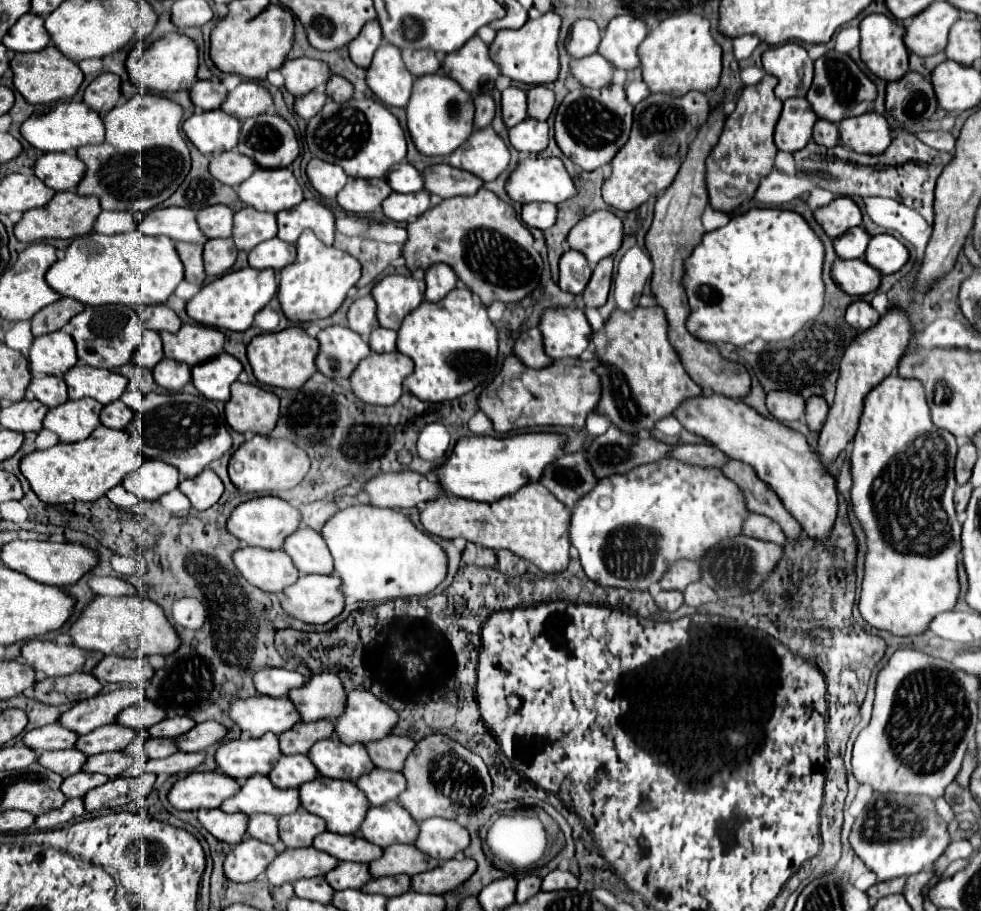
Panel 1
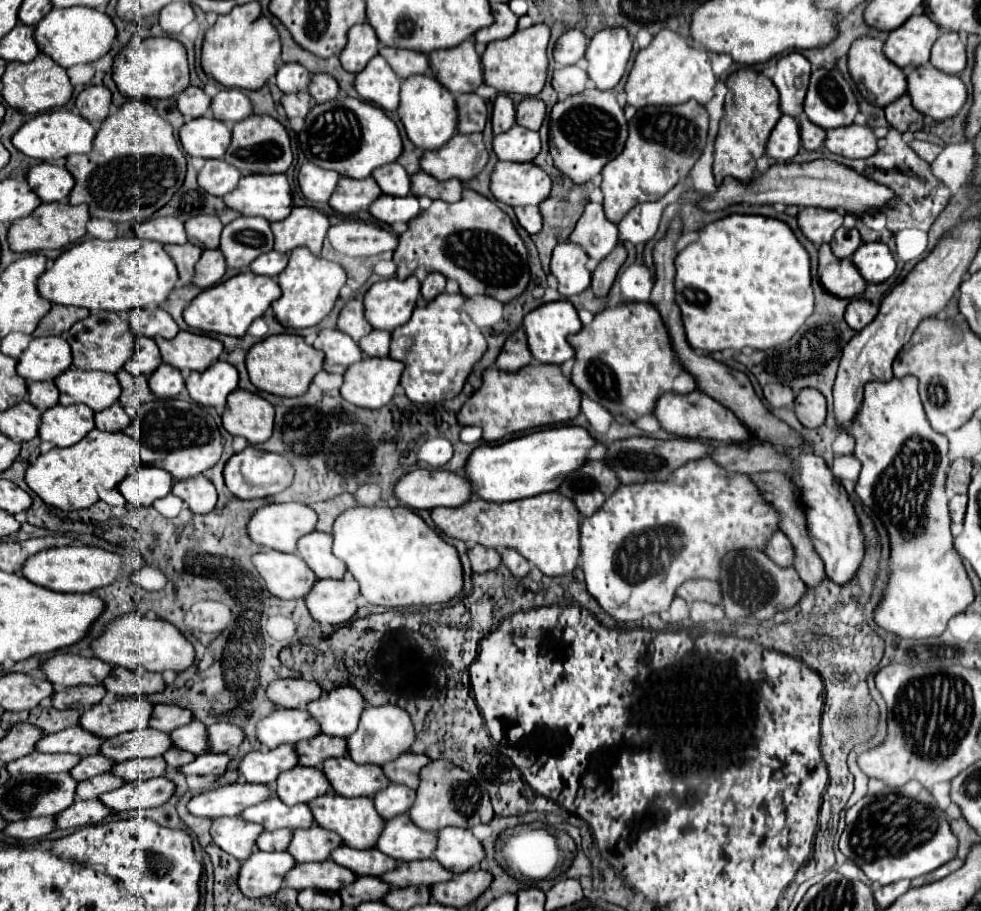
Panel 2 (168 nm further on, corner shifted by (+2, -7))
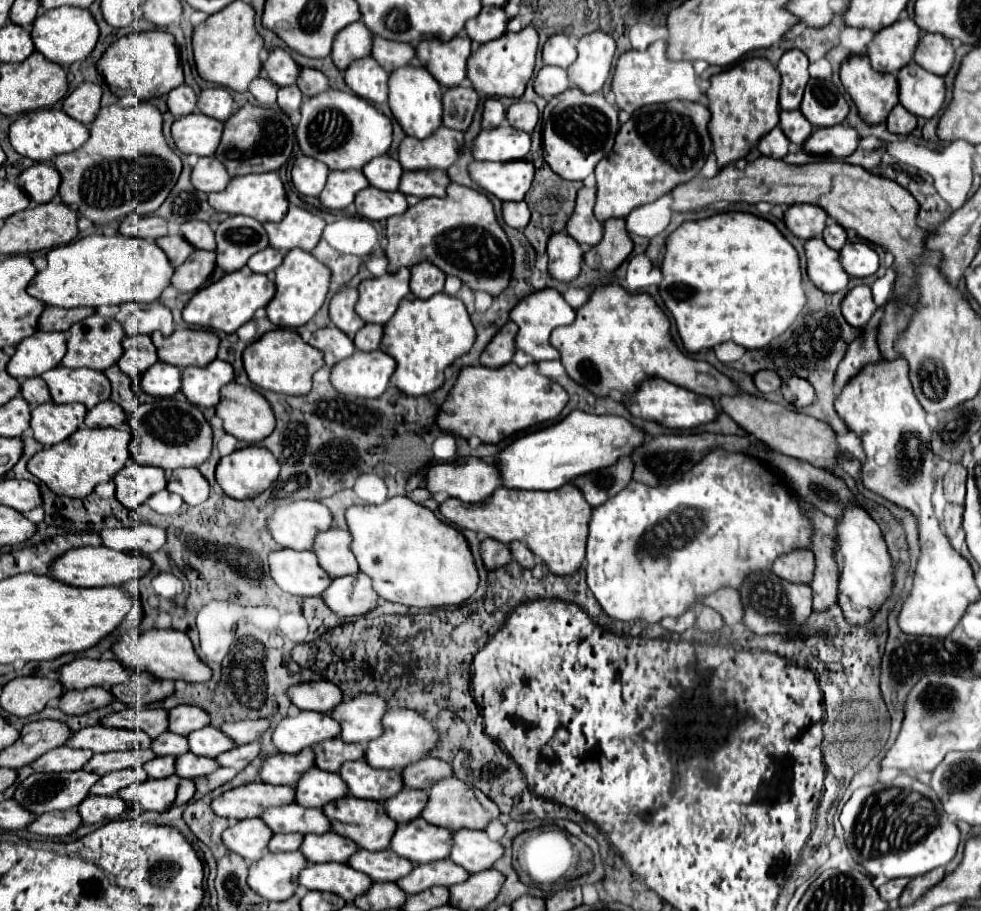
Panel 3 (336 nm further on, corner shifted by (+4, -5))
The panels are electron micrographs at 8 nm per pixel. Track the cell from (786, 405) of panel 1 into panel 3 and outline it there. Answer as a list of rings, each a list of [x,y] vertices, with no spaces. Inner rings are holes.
[[[758,370],[754,374],[754,384],[760,392],[776,392],[782,386],[782,378],[774,370]]]

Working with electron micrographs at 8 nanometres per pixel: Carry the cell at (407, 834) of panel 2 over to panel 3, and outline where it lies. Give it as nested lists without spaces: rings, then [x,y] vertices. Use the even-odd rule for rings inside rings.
[[[416,818],[398,826],[390,850],[406,860],[412,860],[414,864],[426,864],[448,858],[452,844],[452,832],[448,828],[440,828],[424,818]]]

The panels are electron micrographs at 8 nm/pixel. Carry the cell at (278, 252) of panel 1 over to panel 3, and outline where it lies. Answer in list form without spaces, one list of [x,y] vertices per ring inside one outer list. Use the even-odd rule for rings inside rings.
[[[268,246],[268,248],[264,248],[262,252],[256,252],[256,254],[248,260],[248,268],[250,268],[252,272],[256,272],[256,274],[272,274],[272,272],[280,266],[282,258],[284,258],[282,252],[278,252],[278,250],[274,250],[274,248]]]

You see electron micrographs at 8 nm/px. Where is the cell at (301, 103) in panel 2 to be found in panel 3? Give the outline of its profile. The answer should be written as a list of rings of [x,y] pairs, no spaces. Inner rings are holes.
[[[284,86],[278,90],[278,106],[282,110],[298,110],[302,104],[302,92],[298,86]]]

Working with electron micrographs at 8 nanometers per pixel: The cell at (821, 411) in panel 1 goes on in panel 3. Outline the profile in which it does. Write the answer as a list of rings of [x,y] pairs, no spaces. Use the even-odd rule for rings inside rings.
[[[790,376],[782,384],[782,396],[788,404],[792,404],[796,408],[804,408],[814,402],[816,394],[814,394],[814,388],[808,384],[808,380],[798,378],[798,376]]]

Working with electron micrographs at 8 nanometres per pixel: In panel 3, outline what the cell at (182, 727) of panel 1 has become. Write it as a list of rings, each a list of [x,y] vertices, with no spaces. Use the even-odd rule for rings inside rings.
[[[214,726],[202,728],[200,732],[192,732],[188,736],[188,742],[190,742],[190,752],[194,752],[196,756],[208,756],[208,758],[216,758],[222,752],[236,748],[236,744],[222,730]]]

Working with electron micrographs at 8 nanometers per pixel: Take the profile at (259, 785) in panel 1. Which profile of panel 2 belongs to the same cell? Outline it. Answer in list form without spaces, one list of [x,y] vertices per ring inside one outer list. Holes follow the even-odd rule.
[[[278,796],[268,798],[260,804],[248,806],[242,812],[242,818],[248,822],[262,824],[264,830],[278,830],[278,828],[296,830],[296,828],[310,828],[314,824],[312,812],[306,804],[288,806]]]

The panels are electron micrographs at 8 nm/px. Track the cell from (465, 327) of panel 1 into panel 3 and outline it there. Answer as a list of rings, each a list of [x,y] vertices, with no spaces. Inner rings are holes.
[[[440,292],[428,300],[404,298],[396,316],[392,316],[392,320],[384,326],[380,348],[390,352],[396,360],[392,384],[404,394],[422,396],[442,386],[444,368],[466,354],[472,348],[474,338],[476,332],[462,300]]]

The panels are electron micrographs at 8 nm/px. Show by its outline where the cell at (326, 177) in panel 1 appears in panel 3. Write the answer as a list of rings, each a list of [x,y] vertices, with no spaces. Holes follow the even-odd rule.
[[[298,156],[292,166],[292,182],[304,196],[318,196],[328,178],[328,166],[310,156]]]

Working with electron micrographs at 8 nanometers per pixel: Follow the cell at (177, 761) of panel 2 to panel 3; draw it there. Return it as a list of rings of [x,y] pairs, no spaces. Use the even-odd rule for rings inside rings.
[[[192,752],[176,758],[176,774],[180,774],[182,778],[200,778],[200,776],[216,772],[218,768],[220,768],[220,764],[216,760],[202,758]]]

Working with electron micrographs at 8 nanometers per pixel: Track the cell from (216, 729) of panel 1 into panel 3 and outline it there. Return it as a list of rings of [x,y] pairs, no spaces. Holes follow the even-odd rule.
[[[242,720],[242,722],[224,722],[222,732],[230,736],[236,744],[248,744],[260,740],[260,736],[270,728],[268,720]]]

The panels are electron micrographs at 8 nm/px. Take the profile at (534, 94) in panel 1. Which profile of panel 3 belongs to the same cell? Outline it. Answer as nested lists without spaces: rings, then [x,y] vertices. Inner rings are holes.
[[[514,102],[506,112],[506,120],[512,128],[530,134],[538,122],[538,108],[534,102]]]

